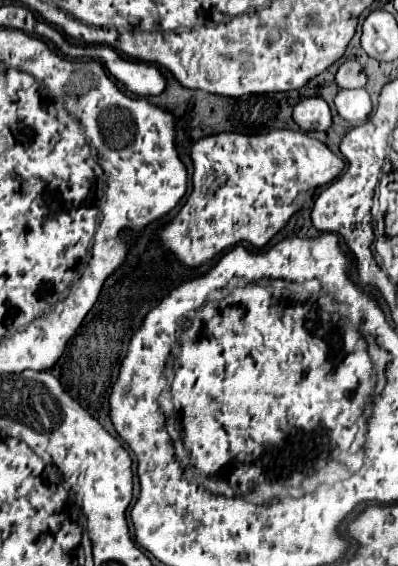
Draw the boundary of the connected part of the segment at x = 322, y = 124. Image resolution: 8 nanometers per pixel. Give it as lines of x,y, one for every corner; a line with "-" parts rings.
304,98
294,108
294,122
302,130
328,130
332,114
322,98

